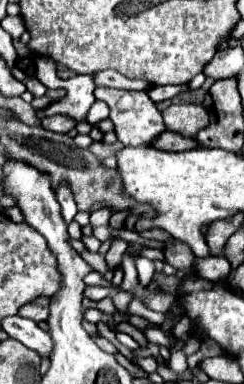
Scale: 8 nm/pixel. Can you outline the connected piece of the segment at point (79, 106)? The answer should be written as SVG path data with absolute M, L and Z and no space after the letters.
M79 74L67 80L67 94L47 106L47 110L39 110L39 118L53 116L53 114L63 114L73 118L77 124L87 122L87 112L95 102L93 90L93 74Z

